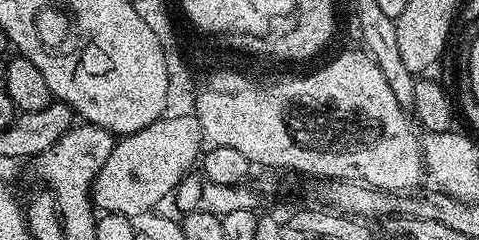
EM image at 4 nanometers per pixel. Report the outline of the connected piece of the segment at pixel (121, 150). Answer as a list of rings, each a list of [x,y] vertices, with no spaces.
[[[192,113],[169,117],[163,116],[139,132],[124,135],[114,145],[107,164],[99,168],[93,181],[91,197],[98,211],[127,215],[132,215],[133,210],[152,211],[152,206],[159,205],[168,194],[170,197],[182,178],[194,169],[205,142],[203,128]]]

